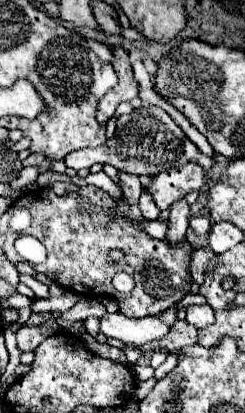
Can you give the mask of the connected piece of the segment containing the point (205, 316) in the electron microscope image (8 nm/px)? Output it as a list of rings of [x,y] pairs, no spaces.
[[[208,304],[191,305],[187,308],[187,322],[195,328],[205,328],[215,322],[215,313]]]

